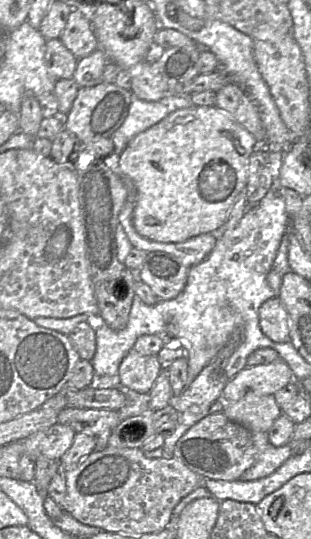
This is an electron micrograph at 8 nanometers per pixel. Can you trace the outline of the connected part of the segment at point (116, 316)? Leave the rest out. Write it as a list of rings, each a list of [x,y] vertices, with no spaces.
[[[79,148],[74,150],[69,161],[63,164],[73,171],[79,184],[80,220],[83,226],[85,257],[89,276],[99,307],[99,315],[113,330],[119,331],[127,326],[131,306],[135,297],[136,272],[127,268],[117,259],[115,239],[118,216],[127,199],[127,188],[94,152]]]

